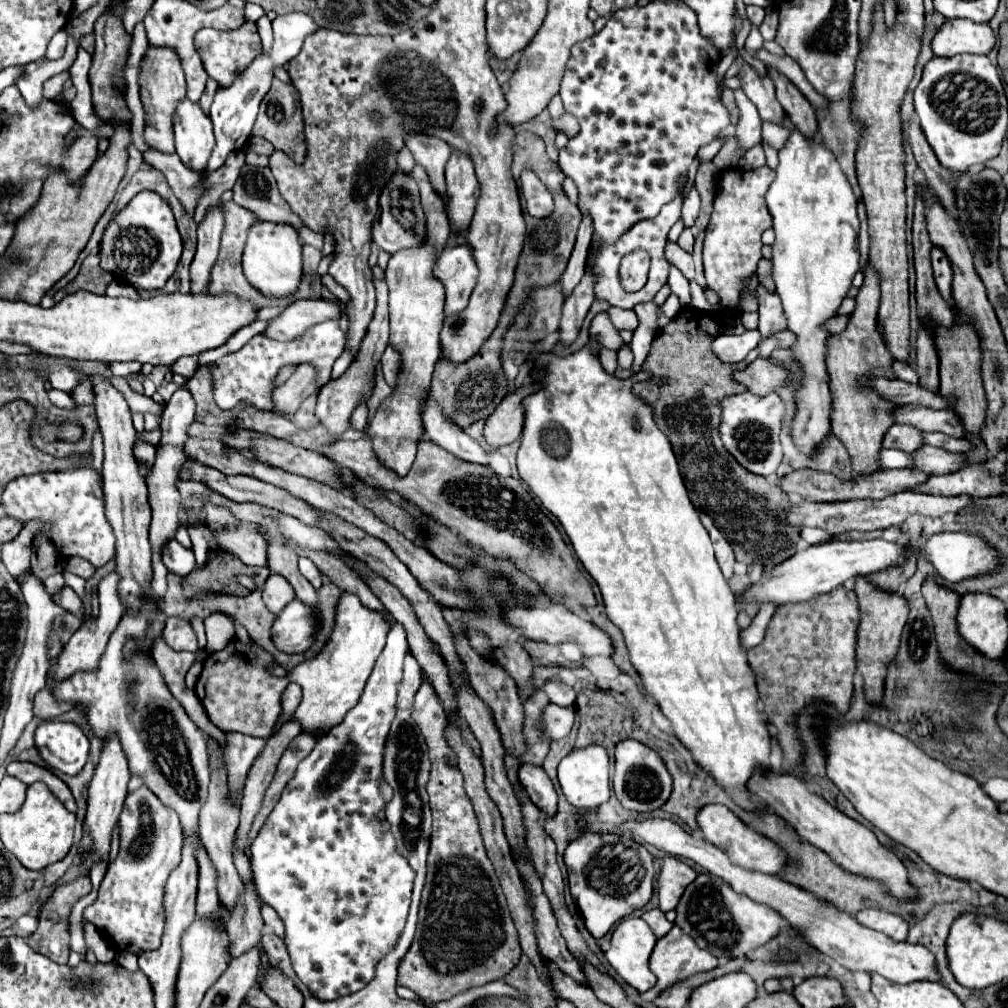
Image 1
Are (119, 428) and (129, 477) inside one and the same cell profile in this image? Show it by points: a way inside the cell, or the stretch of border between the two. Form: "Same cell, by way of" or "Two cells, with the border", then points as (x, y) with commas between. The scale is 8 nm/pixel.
Same cell, by way of (123, 453)

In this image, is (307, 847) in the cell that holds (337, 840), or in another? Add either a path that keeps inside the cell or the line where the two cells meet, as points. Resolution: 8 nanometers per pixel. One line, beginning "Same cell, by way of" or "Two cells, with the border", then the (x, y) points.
Same cell, by way of (336, 854), (315, 862)

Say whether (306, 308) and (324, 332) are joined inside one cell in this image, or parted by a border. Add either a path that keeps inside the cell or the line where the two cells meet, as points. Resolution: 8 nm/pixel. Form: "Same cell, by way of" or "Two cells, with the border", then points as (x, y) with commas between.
Two cells, with the border (264, 334), (267, 334), (271, 339), (280, 340), (280, 342), (292, 342), (301, 338), (316, 324), (324, 323), (328, 320), (338, 320)

